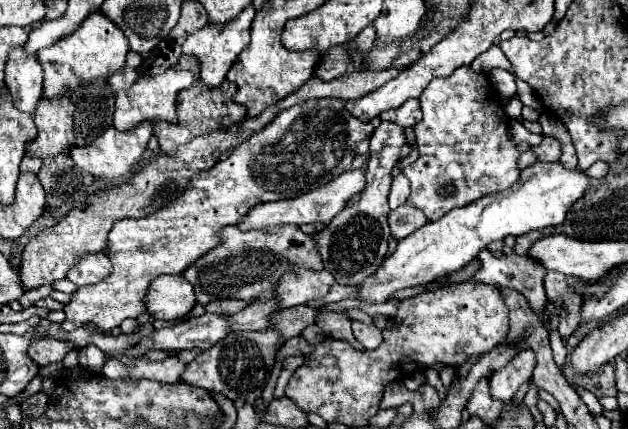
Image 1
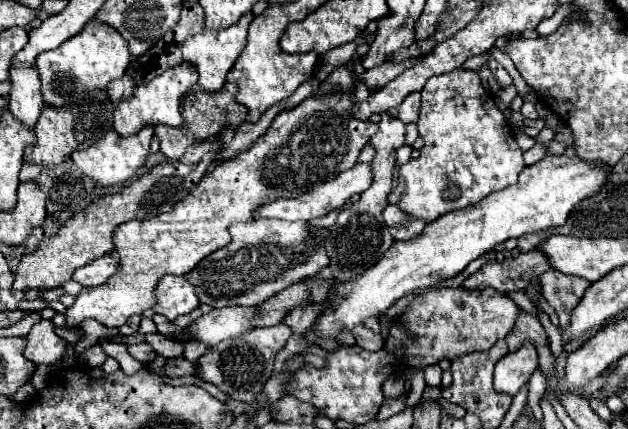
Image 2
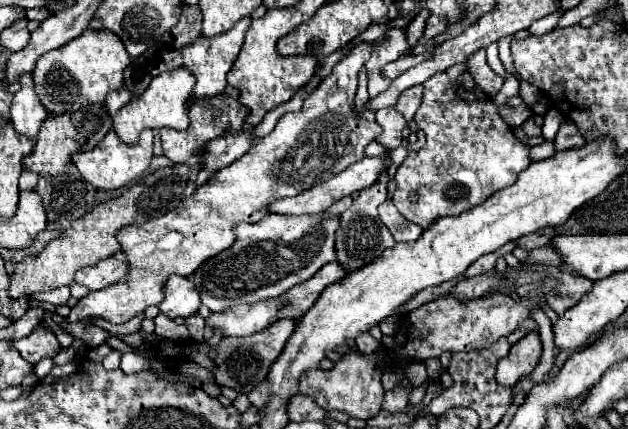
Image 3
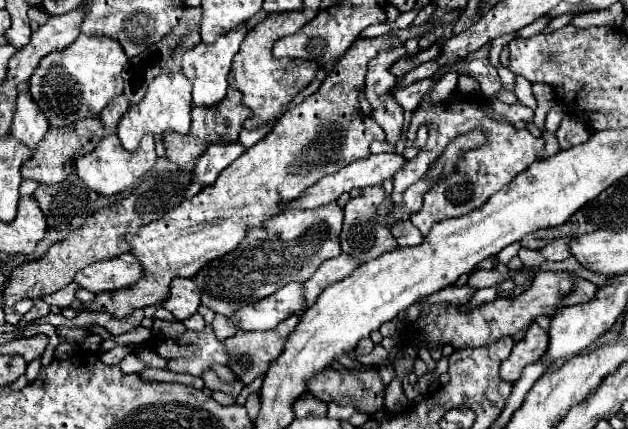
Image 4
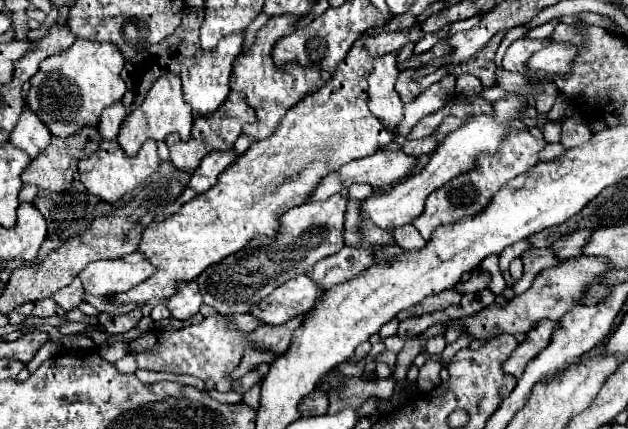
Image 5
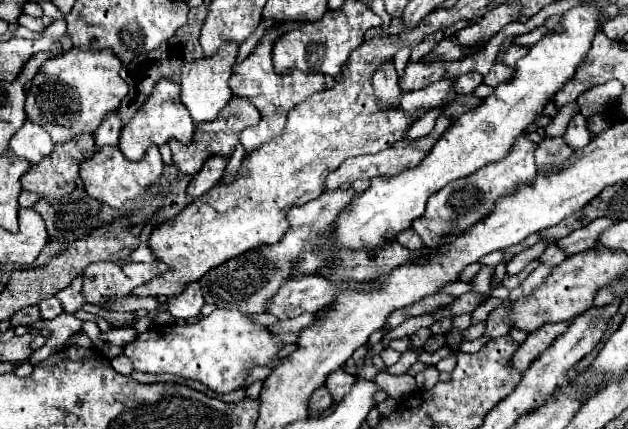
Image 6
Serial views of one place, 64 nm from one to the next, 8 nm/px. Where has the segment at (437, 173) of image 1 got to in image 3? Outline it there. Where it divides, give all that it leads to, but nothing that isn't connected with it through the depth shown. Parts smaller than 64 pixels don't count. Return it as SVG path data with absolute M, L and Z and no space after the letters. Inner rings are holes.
M442 72L442 74L434 74L424 82L424 98L414 120L418 128L426 134L426 146L418 150L416 158L406 160L398 168L396 172L398 188L392 196L392 202L402 212L402 216L420 224L422 228L428 228L434 220L442 216L458 216L460 212L476 204L482 204L494 192L514 184L518 174L528 168L530 164L528 148L522 146L522 142L514 136L512 128L502 120L498 108L494 104L484 104L484 102L492 102L492 98L488 98L478 86L466 90L462 76L450 80L448 74ZM412 192L418 196L416 202L410 202Z

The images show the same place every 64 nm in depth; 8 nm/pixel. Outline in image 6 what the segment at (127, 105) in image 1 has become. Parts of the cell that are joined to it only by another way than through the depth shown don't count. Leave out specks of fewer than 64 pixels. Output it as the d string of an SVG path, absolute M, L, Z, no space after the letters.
M162 78L154 86L154 90L148 96L148 100L144 102L144 106L140 106L136 116L128 124L124 124L118 146L120 146L122 154L134 162L134 160L140 160L144 156L144 150L152 144L162 146L172 138L180 140L182 144L188 144L188 142L192 142L192 134L194 134L194 122L192 122L192 116L186 110L186 106L180 102L180 86L174 80Z

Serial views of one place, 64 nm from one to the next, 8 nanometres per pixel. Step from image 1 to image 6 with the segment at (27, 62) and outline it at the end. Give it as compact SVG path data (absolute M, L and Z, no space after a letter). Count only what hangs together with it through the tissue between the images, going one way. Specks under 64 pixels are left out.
M26 118L24 126L16 132L16 136L12 136L10 148L20 158L26 158L30 164L34 164L52 152L54 142L44 128L36 126L32 120Z

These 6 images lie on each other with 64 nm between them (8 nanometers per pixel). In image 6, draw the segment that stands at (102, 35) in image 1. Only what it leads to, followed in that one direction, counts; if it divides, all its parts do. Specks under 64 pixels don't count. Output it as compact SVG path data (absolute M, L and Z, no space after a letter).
M72 46L68 52L48 58L26 94L26 116L42 126L56 144L70 142L78 134L94 134L104 116L114 112L128 94L128 84L118 74L120 68L122 62L112 50L82 50Z

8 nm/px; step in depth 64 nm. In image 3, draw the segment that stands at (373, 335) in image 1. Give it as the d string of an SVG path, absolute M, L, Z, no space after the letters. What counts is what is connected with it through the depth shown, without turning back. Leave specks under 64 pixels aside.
M362 332L362 334L356 336L356 348L358 348L360 352L372 354L372 352L376 352L378 346L380 346L380 342L378 342L370 332Z

